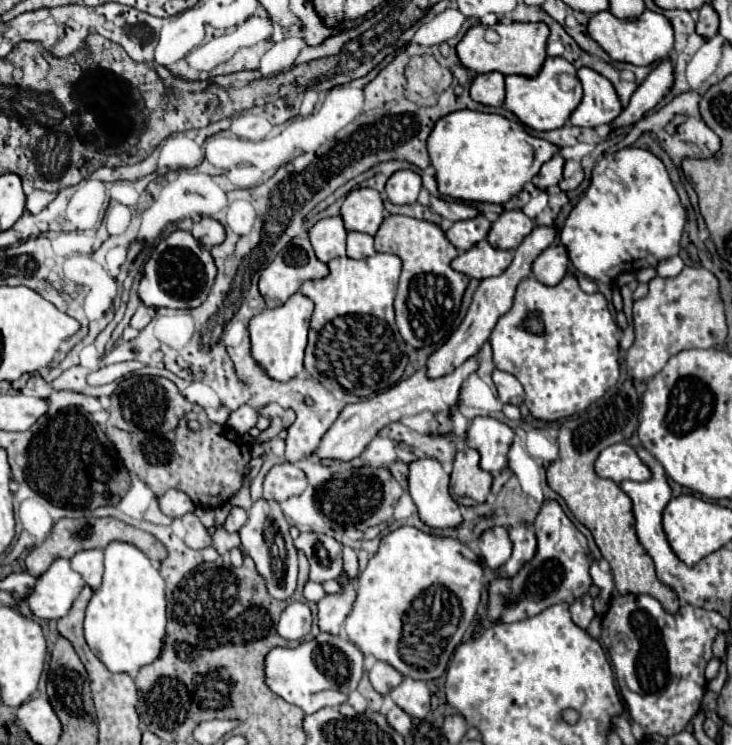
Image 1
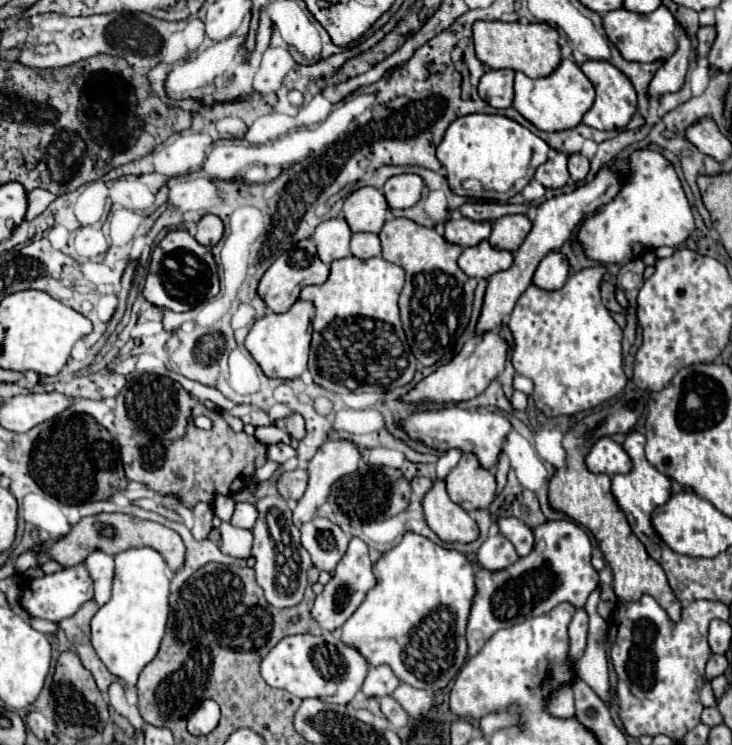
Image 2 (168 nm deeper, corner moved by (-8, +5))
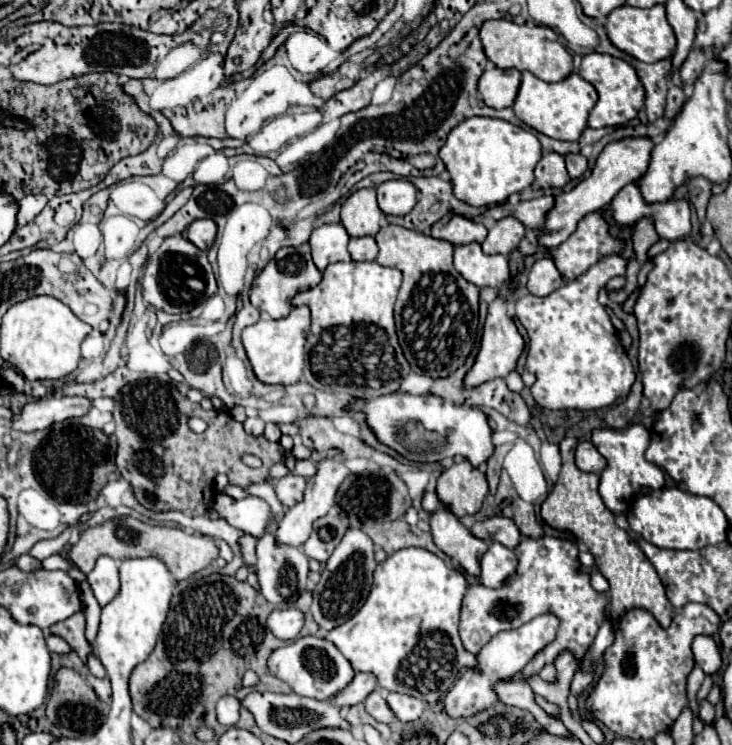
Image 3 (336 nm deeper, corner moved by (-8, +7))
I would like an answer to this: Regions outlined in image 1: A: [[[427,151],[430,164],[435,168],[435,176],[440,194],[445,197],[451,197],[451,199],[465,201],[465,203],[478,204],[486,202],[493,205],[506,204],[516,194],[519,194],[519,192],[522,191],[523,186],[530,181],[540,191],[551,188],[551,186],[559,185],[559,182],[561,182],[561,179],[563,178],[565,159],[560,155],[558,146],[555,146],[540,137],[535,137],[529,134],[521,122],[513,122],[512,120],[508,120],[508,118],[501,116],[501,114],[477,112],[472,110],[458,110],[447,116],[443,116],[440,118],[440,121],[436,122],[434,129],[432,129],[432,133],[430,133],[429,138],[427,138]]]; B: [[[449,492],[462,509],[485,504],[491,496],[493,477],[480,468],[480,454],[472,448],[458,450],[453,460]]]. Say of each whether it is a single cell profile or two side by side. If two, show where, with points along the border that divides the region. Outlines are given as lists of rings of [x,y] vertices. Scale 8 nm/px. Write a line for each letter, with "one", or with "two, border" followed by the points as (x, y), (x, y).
A: two, border (558, 153), (556, 152), (539, 169), (531, 178), (531, 181)
B: one

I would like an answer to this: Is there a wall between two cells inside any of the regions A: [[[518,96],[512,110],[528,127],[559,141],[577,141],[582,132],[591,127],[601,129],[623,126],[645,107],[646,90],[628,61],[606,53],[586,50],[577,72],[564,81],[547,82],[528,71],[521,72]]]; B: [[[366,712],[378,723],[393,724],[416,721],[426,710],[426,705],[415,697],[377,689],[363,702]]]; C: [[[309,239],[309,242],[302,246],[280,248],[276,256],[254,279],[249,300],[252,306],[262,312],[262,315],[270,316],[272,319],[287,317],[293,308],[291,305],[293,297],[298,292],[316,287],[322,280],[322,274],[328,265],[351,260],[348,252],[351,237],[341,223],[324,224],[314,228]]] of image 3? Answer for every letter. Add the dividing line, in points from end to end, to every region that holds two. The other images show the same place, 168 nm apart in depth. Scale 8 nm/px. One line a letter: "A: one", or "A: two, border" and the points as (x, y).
A: two, border (576, 72), (597, 92), (597, 99), (586, 119), (587, 126)
B: two, border (385, 693), (385, 703), (397, 721)
C: two, border (308, 243), (311, 260), (322, 272)

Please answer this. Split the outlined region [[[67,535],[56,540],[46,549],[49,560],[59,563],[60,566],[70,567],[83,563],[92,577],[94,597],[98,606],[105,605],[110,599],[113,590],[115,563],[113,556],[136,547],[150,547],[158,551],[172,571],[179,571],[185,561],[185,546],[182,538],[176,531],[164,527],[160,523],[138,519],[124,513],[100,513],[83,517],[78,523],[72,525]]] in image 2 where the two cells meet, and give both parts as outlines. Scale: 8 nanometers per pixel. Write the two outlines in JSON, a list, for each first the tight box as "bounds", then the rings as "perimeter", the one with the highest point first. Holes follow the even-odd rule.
[{"bounds":[45,512,186,571],"perimeter":[[[114,512],[83,517],[78,523],[72,525],[69,532],[45,550],[49,560],[59,563],[63,567],[83,563],[86,556],[92,551],[100,550],[108,555],[116,556],[125,549],[136,547],[155,549],[164,557],[164,561],[168,563],[168,567],[172,571],[179,571],[185,561],[186,549],[182,538],[176,531],[172,531],[160,523],[138,519],[138,517],[128,514]]]},{"bounds":[83,550,115,606],"perimeter":[[[96,550],[89,553],[83,561],[94,585],[94,597],[98,606],[105,605],[113,590],[115,563],[112,555]]]}]

